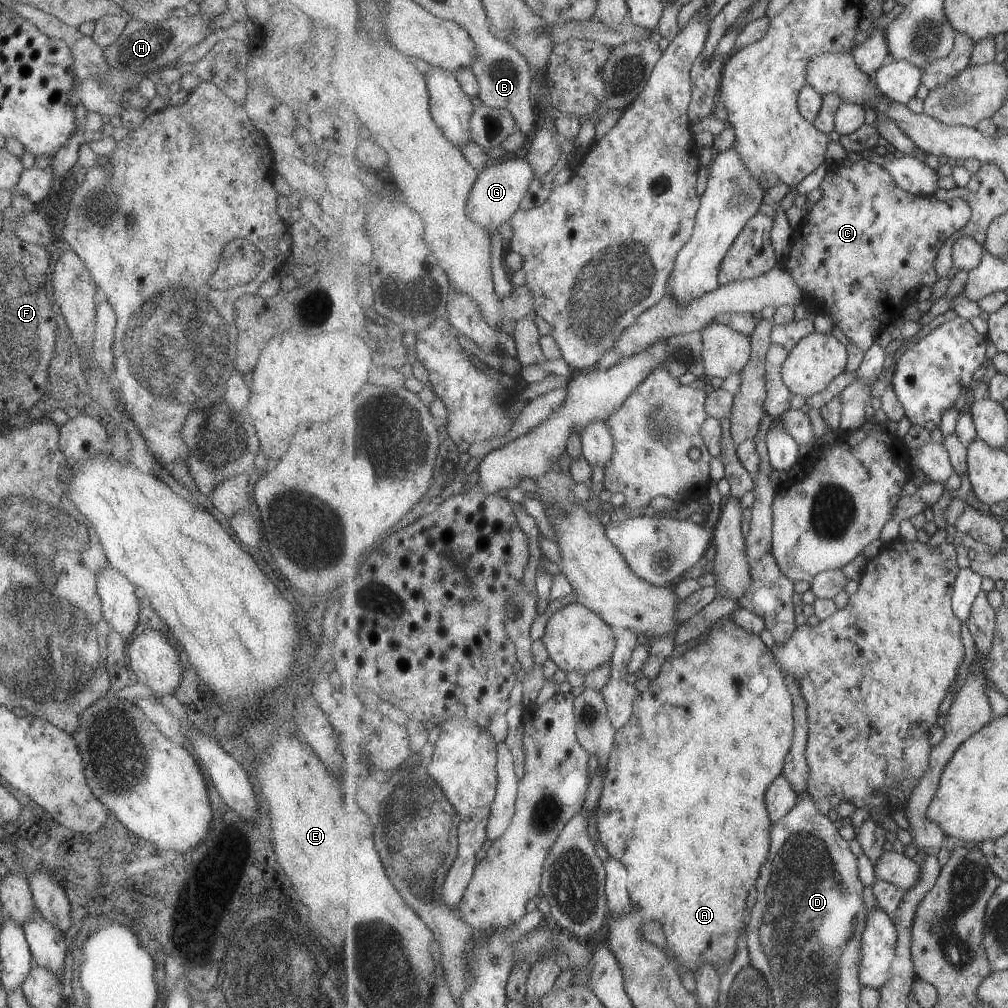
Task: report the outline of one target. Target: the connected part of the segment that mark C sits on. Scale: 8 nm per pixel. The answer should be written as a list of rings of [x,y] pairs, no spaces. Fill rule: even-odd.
[[[850,156],[840,166],[837,166],[837,170],[833,172],[827,172],[823,183],[821,184],[823,189],[823,195],[820,200],[813,206],[812,210],[806,216],[806,221],[799,227],[798,230],[791,235],[791,242],[793,247],[787,255],[785,260],[785,268],[793,275],[795,282],[802,288],[803,293],[813,295],[813,298],[821,300],[824,308],[830,309],[830,314],[835,320],[838,328],[849,338],[849,340],[855,343],[859,348],[866,350],[866,352],[872,348],[876,343],[877,336],[881,330],[886,329],[889,325],[893,324],[893,321],[903,316],[905,308],[912,302],[916,301],[916,298],[921,289],[924,287],[931,287],[933,284],[937,284],[937,280],[941,277],[936,269],[936,260],[940,256],[940,250],[946,243],[949,237],[952,237],[958,230],[961,230],[972,217],[972,206],[961,197],[956,199],[949,199],[948,201],[937,200],[933,195],[922,197],[914,195],[909,191],[906,191],[897,181],[893,178],[893,175],[878,162],[869,160],[867,157],[855,157]],[[909,224],[925,224],[925,236],[915,240],[907,234],[907,226]]]

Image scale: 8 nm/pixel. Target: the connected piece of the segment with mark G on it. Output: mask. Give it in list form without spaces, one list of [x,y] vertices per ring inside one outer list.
[[[508,155],[480,172],[468,198],[467,214],[489,233],[499,230],[501,224],[509,223],[512,216],[519,210],[521,200],[529,192],[529,186],[535,177],[534,168],[529,161]]]

